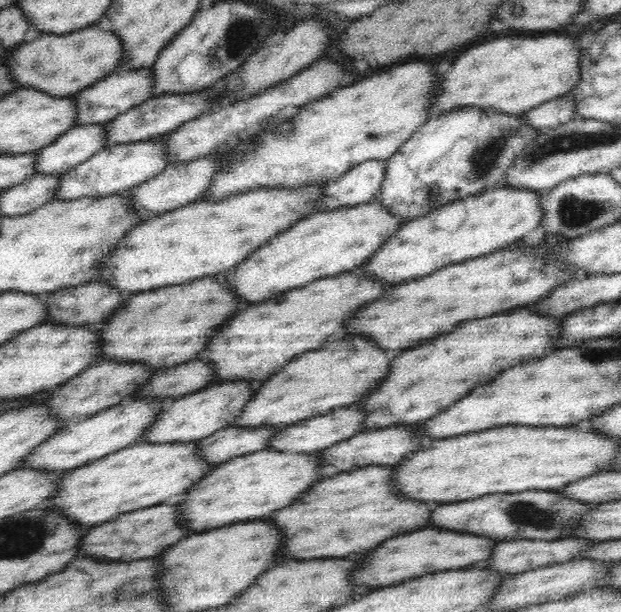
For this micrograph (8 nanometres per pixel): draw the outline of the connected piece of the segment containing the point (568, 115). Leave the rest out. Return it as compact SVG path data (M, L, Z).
M564 96L536 106L524 115L526 115L526 121L536 129L554 129L575 120L577 116L574 110L576 110L576 101Z

